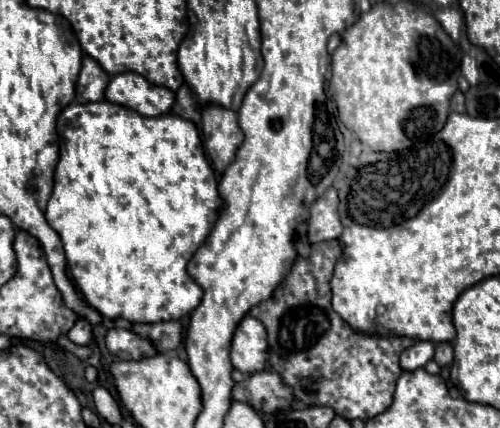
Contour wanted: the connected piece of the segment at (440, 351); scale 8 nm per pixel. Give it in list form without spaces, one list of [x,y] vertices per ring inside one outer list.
[[[449,341],[437,343],[437,345],[435,345],[435,357],[433,357],[433,359],[437,361],[439,367],[451,365],[451,363],[453,363],[453,345],[451,345]]]

